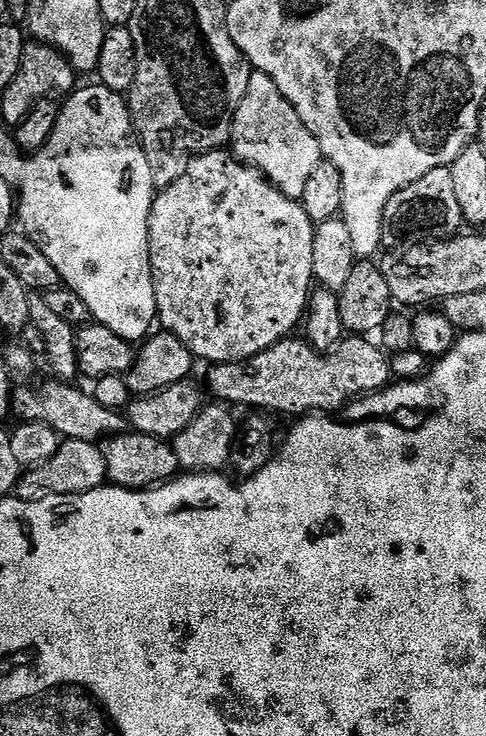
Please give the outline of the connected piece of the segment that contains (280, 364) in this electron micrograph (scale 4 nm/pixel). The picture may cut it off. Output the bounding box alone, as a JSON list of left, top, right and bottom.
[207,334,393,418]

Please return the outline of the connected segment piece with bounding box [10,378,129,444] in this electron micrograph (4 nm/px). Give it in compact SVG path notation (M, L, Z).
M56 378L44 384L40 392L36 388L20 388L11 393L10 412L20 422L40 420L52 427L64 440L77 440L96 444L108 439L109 436L121 436L129 431L128 418L123 411L102 406L92 396L91 391L76 388L75 383L63 383Z

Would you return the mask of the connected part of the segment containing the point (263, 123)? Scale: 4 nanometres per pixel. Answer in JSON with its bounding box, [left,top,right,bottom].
[230,71,322,200]

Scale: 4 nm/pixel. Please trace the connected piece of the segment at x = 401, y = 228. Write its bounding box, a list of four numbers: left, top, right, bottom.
[384,167,465,242]

